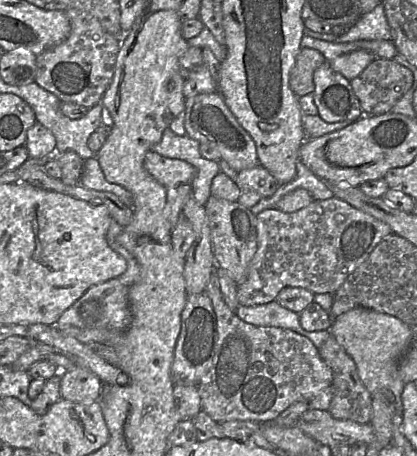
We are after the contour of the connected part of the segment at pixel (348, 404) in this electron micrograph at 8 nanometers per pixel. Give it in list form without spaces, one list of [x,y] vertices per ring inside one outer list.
[[[333,335],[319,348],[319,354],[333,374],[333,397],[328,408],[332,417],[371,423],[372,396],[361,382],[353,359]]]

